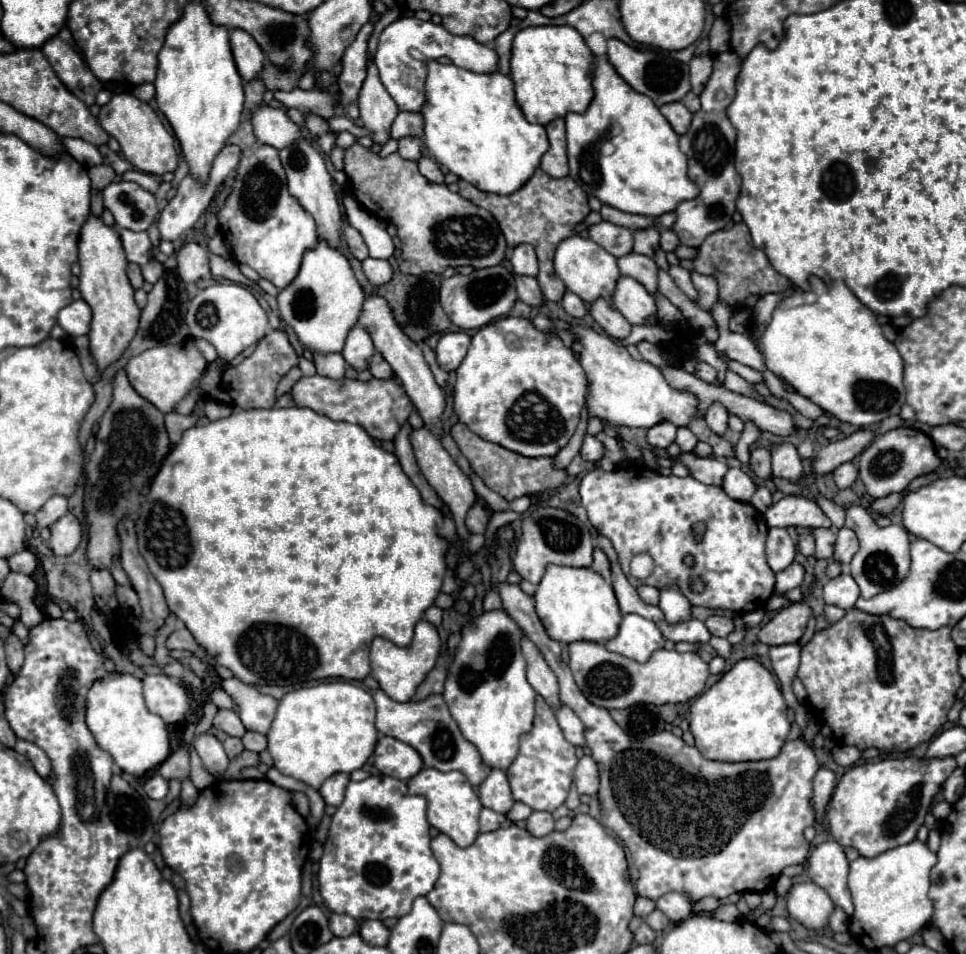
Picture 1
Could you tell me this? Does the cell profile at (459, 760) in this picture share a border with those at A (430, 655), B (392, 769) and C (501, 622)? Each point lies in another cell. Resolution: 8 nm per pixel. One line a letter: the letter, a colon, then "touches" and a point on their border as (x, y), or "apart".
A: touches (392, 698)
B: touches (407, 744)
C: touches (463, 735)

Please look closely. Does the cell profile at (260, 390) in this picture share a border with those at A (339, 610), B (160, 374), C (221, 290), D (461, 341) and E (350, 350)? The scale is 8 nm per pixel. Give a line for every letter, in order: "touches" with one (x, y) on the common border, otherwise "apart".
A: touches (255, 408)
B: touches (203, 373)
C: touches (262, 338)
D: apart
E: apart

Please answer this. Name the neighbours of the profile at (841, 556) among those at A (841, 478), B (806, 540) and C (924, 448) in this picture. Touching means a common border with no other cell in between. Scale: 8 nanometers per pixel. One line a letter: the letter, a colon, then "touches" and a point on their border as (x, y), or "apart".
A: apart
B: apart
C: apart

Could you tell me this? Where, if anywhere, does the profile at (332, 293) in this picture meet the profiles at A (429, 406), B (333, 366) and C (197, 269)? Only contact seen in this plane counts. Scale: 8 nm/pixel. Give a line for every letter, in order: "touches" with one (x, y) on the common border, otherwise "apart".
A: touches (360, 308)
B: touches (327, 353)
C: apart

